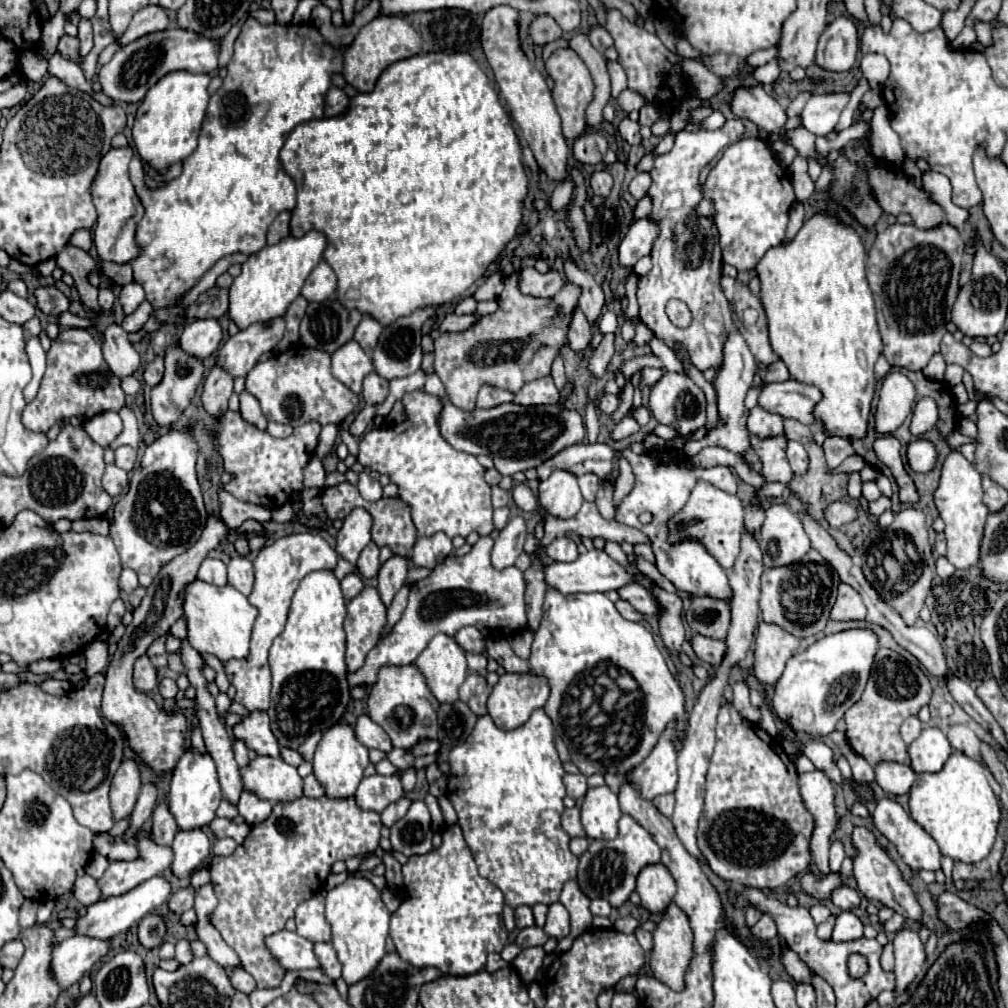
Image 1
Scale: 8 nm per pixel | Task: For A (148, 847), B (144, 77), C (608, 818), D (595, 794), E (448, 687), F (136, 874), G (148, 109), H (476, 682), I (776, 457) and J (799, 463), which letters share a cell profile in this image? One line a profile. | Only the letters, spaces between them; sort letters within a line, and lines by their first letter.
A F
B
C D
E
G
H
I
J

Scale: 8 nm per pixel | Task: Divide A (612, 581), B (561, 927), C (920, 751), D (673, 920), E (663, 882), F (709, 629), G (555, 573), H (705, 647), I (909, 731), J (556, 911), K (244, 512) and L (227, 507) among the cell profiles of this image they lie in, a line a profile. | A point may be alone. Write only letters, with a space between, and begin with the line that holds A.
A G
B J
C
D
E
F
H
I
K L

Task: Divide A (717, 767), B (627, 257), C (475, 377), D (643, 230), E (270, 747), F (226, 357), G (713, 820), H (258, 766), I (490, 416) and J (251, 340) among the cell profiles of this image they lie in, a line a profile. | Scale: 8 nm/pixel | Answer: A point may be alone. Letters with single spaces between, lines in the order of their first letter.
A G
B D
C
E
F J
H
I

